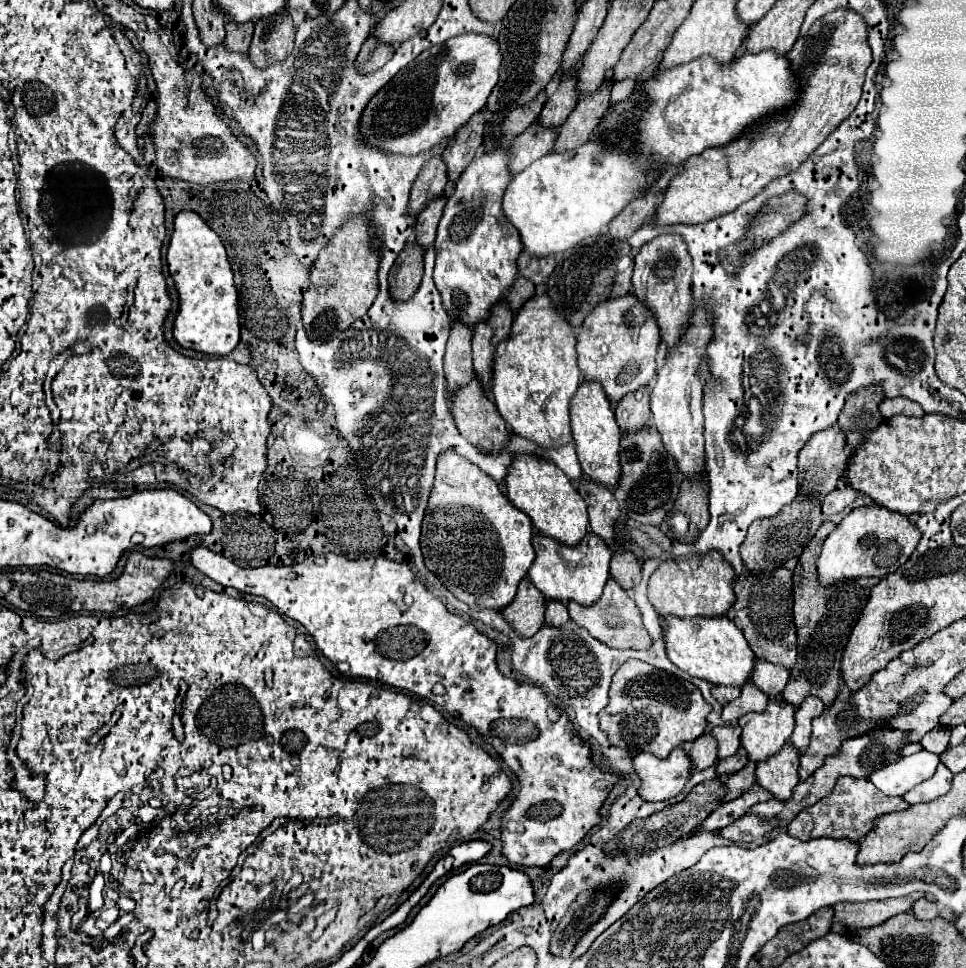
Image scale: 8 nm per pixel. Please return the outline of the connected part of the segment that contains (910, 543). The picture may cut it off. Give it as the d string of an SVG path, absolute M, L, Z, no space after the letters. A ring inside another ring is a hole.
M880 505L858 507L838 523L826 537L818 559L818 575L822 585L832 585L848 577L884 577L894 573L916 549L920 541L918 527L904 515L892 513Z

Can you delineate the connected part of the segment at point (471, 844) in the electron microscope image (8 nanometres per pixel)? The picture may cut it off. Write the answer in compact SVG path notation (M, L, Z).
M466 841L466 843L452 847L450 855L454 857L454 869L480 861L490 849L492 849L492 845L486 841Z

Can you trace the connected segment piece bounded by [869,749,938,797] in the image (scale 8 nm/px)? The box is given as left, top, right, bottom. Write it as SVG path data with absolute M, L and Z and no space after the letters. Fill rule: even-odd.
M922 749L920 753L914 753L910 757L900 757L898 761L876 769L870 774L869 779L885 795L902 797L912 787L932 777L936 765L938 765L938 755Z

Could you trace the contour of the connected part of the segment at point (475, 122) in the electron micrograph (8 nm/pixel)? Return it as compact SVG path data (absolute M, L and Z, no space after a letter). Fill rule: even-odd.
M476 113L456 135L450 139L450 143L444 149L442 159L448 165L448 179L458 181L462 171L468 167L468 163L474 159L476 149L482 143L482 133L484 133L484 115Z

